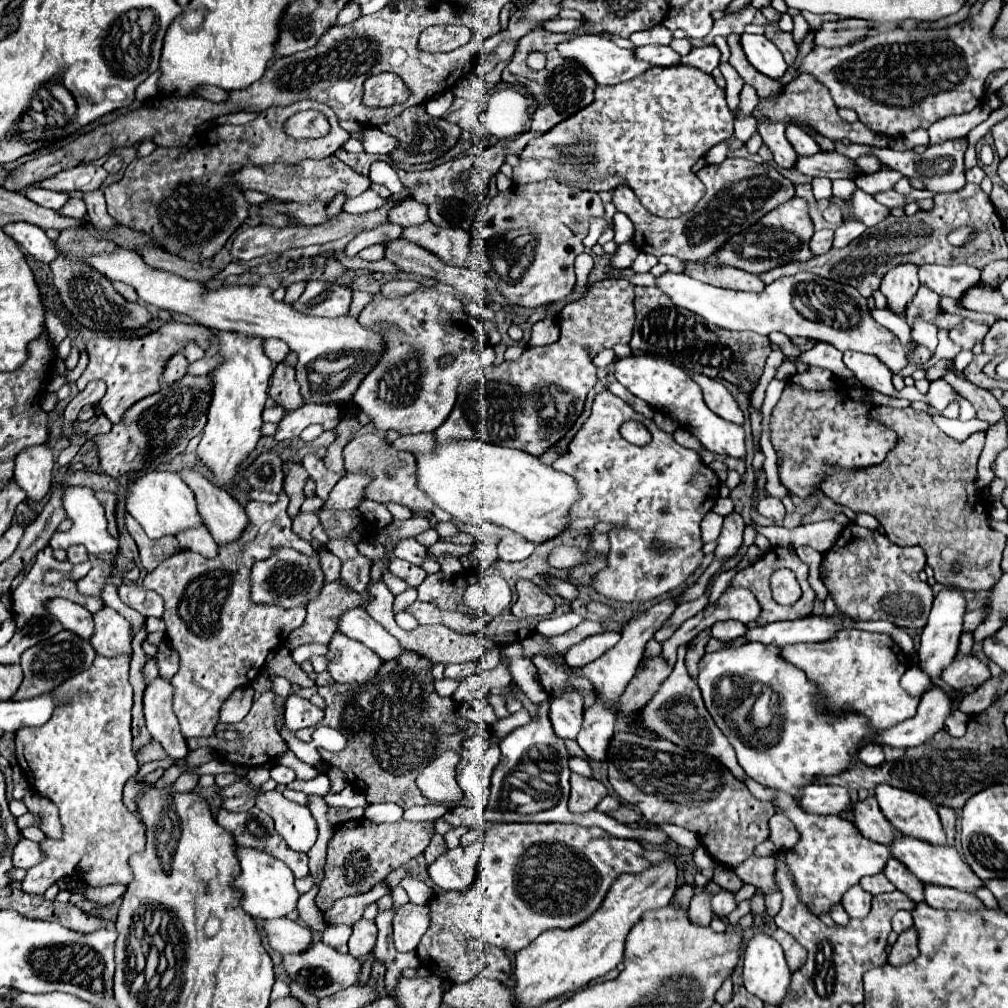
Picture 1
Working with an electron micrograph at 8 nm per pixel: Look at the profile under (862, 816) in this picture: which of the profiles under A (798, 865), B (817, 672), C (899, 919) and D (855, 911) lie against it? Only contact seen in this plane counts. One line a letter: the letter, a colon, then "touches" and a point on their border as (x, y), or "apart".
A: touches (864, 835)
B: apart
C: apart
D: apart

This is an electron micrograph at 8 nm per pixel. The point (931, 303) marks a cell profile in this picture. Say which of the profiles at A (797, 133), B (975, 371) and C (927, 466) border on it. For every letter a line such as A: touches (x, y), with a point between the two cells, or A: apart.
A: apart
B: apart
C: apart

